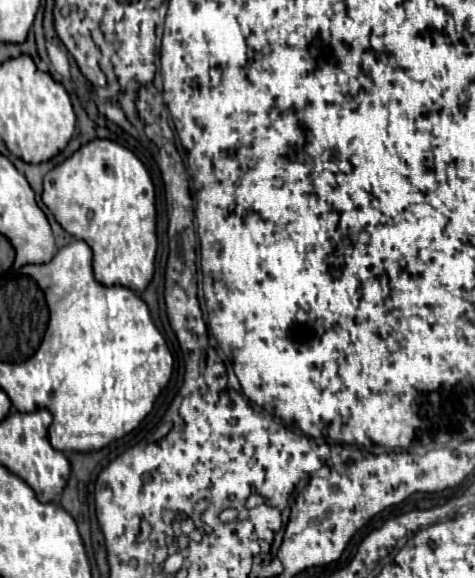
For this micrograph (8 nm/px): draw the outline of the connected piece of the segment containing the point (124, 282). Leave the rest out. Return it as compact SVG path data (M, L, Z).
M95 138L73 152L65 162L45 174L43 202L53 212L61 228L83 240L93 250L95 278L105 286L125 286L133 292L143 292L153 276L153 264L157 252L156 207L153 182L143 162L127 148L113 140Z

